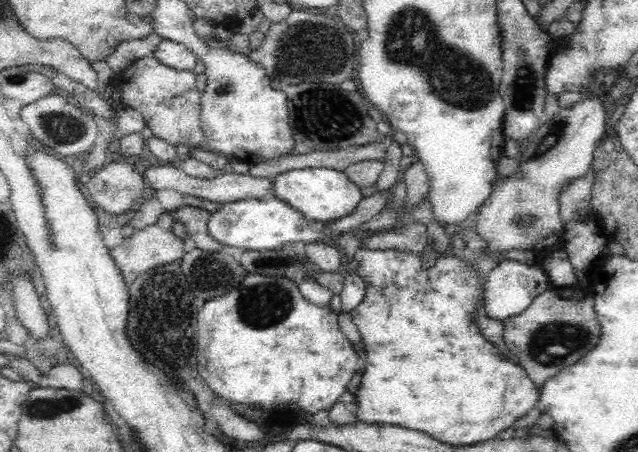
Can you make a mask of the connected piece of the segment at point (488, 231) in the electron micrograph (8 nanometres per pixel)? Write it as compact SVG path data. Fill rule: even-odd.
M587 98L571 108L561 109L559 116L553 117L533 131L521 146L518 158L520 173L516 177L505 178L497 182L493 194L481 205L481 212L477 216L477 232L489 244L491 250L545 250L556 248L562 242L564 232L563 222L559 219L559 190L566 186L573 178L583 178L589 171L593 161L595 149L604 138L605 110L599 98ZM523 216L529 216L537 222L523 224L519 222Z

